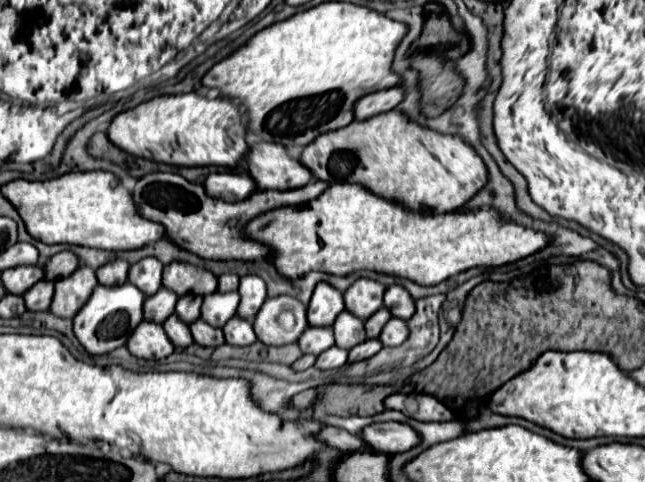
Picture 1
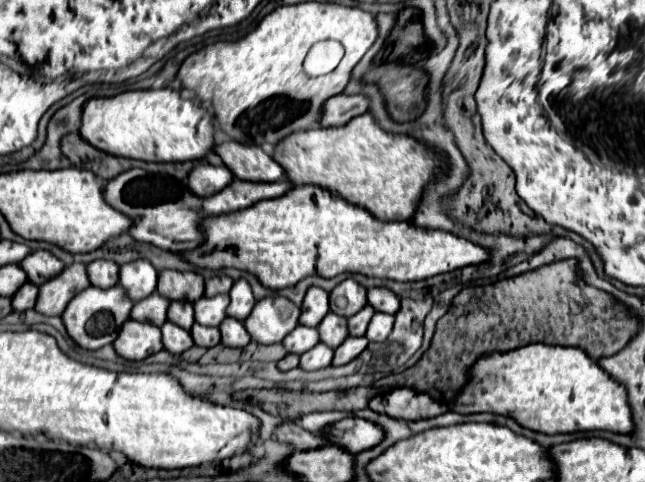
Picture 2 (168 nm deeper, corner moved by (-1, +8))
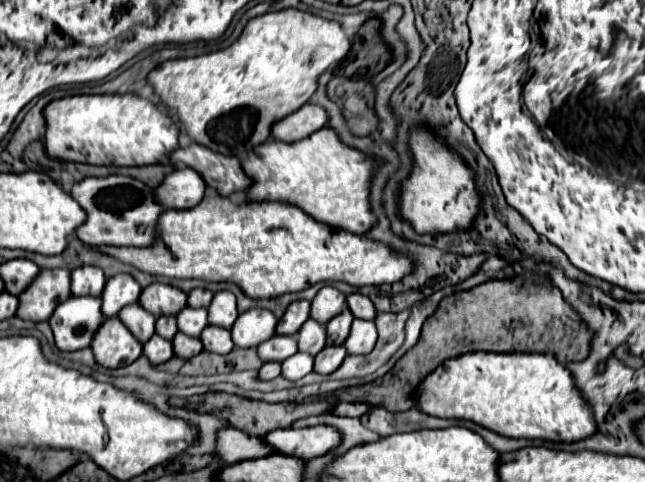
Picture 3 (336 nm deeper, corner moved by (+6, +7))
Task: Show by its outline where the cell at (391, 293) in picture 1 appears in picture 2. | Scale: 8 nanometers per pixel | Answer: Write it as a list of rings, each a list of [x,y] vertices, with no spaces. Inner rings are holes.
[[[384,286],[368,290],[368,304],[372,304],[374,310],[386,314],[396,314],[400,310],[400,298],[390,288]]]

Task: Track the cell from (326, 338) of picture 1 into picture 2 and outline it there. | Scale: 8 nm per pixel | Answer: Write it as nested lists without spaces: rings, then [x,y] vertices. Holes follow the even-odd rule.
[[[296,326],[288,338],[282,340],[284,348],[288,352],[294,352],[294,354],[304,354],[308,352],[310,348],[314,348],[316,344],[320,342],[320,334],[316,328],[310,328],[310,326]]]

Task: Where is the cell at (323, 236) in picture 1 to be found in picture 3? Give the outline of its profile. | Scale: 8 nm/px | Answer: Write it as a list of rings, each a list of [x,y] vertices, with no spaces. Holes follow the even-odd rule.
[[[207,189],[201,203],[191,209],[165,211],[161,215],[161,221],[157,221],[157,233],[161,233],[161,239],[157,237],[157,241],[153,241],[153,245],[149,245],[147,249],[105,245],[97,249],[149,275],[161,275],[169,279],[203,279],[217,283],[235,283],[247,297],[253,299],[269,299],[281,293],[299,293],[301,289],[307,289],[309,285],[315,285],[319,281],[343,281],[355,287],[395,283],[413,271],[411,261],[389,249],[387,245],[365,239],[361,235],[345,233],[341,229],[331,229],[311,219],[295,205],[271,201],[237,205],[227,197],[219,197],[217,193],[213,193],[213,189]]]

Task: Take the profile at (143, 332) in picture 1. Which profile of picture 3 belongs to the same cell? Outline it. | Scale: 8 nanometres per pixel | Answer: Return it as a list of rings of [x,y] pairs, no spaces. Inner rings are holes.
[[[119,317],[105,319],[105,325],[101,325],[101,329],[97,331],[91,349],[95,361],[109,369],[125,367],[143,353],[143,345],[129,333]]]

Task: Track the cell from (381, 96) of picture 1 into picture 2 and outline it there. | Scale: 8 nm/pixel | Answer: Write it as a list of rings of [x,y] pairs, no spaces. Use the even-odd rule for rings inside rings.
[[[338,94],[332,96],[326,104],[324,104],[324,116],[322,116],[322,126],[340,126],[346,124],[348,120],[366,114],[370,108],[370,102],[366,96],[362,94]]]

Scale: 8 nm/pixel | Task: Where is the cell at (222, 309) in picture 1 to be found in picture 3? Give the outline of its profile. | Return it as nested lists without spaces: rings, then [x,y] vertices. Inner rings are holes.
[[[185,307],[177,313],[177,329],[185,335],[199,337],[199,333],[207,327],[207,309],[191,309]]]

